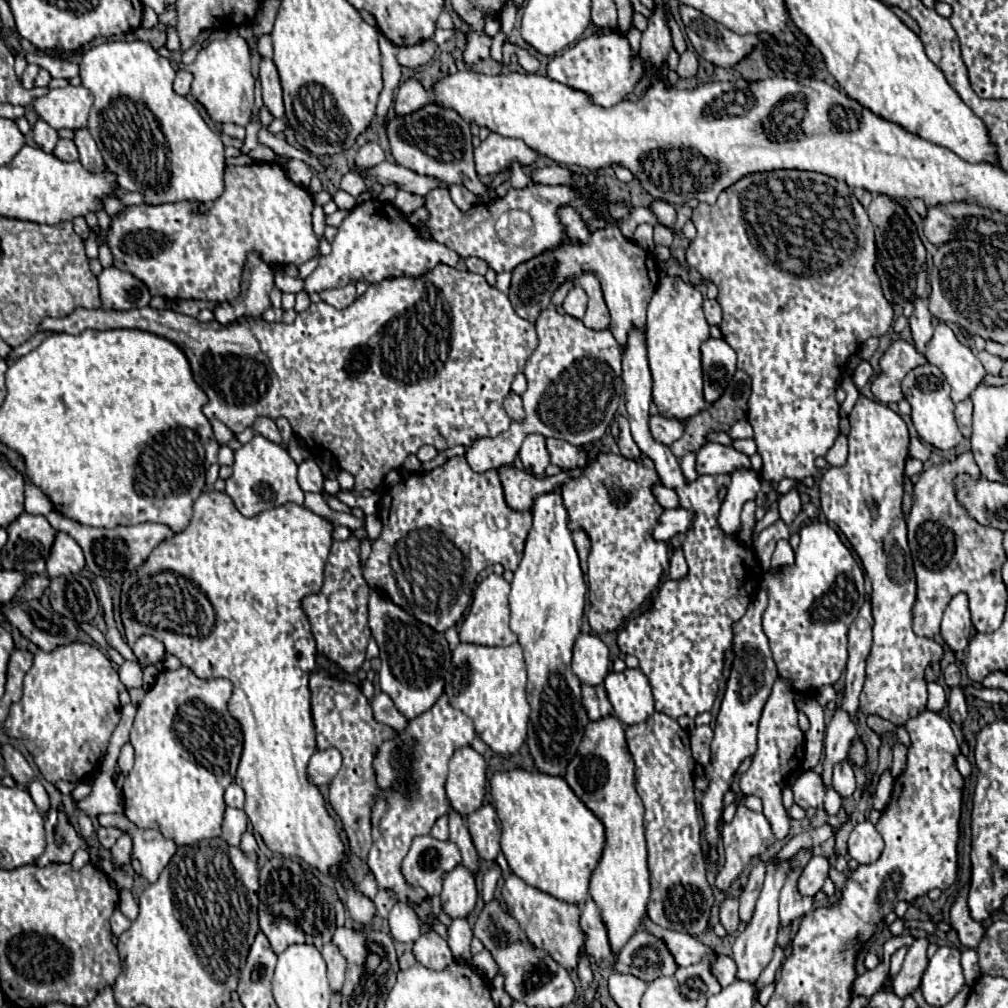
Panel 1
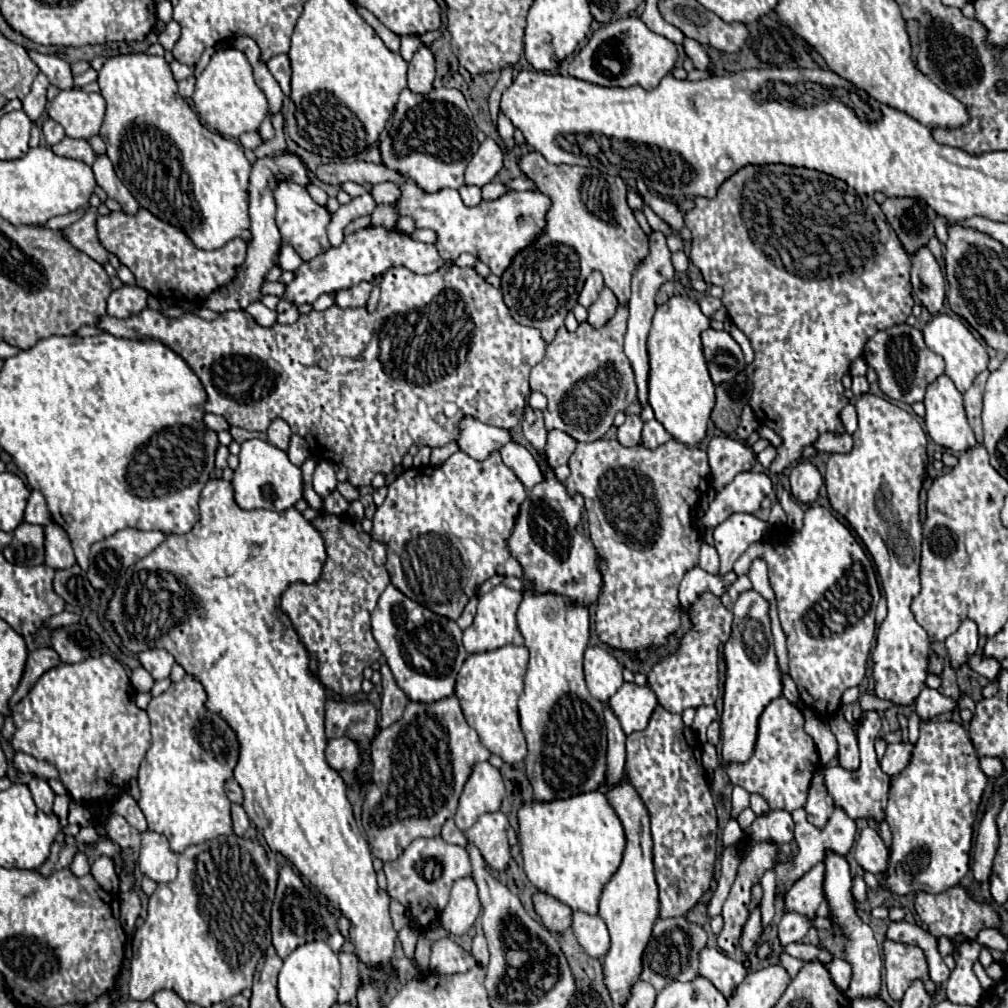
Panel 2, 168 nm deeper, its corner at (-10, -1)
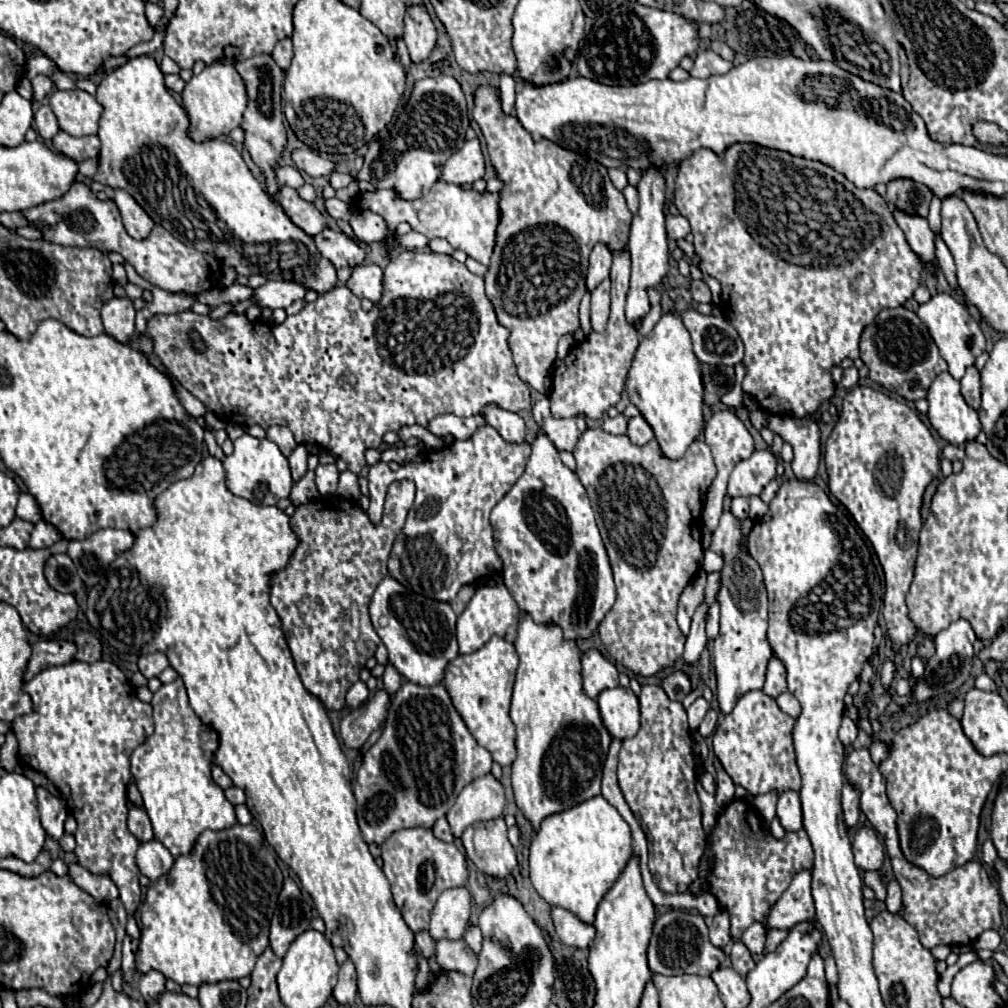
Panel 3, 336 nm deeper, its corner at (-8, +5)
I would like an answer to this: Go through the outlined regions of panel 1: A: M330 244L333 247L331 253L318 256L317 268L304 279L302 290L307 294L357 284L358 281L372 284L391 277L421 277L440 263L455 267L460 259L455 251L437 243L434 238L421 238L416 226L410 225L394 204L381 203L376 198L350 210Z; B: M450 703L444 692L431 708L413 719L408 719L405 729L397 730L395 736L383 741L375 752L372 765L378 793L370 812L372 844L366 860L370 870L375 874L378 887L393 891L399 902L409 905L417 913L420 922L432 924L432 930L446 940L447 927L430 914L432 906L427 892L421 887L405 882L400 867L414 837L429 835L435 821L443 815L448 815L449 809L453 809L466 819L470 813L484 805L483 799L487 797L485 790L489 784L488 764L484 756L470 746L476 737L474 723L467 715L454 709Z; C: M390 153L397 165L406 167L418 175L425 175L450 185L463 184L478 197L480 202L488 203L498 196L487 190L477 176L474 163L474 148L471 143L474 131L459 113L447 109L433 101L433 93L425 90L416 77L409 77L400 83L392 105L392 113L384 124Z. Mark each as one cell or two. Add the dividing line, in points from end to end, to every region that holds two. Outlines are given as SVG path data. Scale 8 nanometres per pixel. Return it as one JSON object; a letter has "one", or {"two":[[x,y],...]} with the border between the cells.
{"A":"one","B":{"two":[[469,746],[465,745],[458,748],[448,761],[445,793],[450,808]]},"C":{"two":[[432,101],[423,104],[411,112],[399,115],[392,113]]}}

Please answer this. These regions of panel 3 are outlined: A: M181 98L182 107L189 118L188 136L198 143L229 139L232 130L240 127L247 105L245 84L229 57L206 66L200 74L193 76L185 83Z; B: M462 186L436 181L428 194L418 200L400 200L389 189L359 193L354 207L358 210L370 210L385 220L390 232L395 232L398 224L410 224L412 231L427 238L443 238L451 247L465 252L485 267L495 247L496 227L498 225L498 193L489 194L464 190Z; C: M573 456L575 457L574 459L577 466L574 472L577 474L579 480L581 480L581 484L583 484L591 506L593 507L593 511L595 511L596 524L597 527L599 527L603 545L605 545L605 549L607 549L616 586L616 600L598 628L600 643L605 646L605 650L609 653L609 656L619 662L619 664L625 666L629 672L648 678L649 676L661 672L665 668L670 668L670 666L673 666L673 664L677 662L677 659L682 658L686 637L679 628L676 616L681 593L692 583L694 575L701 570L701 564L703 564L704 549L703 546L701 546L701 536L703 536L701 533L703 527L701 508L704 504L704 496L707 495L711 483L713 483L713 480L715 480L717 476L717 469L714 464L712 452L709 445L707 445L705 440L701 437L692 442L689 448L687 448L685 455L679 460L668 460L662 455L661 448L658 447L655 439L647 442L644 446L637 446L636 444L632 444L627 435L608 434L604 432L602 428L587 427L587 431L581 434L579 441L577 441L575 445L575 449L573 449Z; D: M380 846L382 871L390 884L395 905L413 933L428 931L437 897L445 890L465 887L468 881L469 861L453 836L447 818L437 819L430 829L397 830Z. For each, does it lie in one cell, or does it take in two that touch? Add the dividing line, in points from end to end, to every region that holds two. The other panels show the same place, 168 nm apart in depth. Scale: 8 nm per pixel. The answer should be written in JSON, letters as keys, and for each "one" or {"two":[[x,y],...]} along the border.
{"A":"one","B":"one","C":"one","D":{"two":[[430,828],[437,838],[448,842],[457,842]]}}

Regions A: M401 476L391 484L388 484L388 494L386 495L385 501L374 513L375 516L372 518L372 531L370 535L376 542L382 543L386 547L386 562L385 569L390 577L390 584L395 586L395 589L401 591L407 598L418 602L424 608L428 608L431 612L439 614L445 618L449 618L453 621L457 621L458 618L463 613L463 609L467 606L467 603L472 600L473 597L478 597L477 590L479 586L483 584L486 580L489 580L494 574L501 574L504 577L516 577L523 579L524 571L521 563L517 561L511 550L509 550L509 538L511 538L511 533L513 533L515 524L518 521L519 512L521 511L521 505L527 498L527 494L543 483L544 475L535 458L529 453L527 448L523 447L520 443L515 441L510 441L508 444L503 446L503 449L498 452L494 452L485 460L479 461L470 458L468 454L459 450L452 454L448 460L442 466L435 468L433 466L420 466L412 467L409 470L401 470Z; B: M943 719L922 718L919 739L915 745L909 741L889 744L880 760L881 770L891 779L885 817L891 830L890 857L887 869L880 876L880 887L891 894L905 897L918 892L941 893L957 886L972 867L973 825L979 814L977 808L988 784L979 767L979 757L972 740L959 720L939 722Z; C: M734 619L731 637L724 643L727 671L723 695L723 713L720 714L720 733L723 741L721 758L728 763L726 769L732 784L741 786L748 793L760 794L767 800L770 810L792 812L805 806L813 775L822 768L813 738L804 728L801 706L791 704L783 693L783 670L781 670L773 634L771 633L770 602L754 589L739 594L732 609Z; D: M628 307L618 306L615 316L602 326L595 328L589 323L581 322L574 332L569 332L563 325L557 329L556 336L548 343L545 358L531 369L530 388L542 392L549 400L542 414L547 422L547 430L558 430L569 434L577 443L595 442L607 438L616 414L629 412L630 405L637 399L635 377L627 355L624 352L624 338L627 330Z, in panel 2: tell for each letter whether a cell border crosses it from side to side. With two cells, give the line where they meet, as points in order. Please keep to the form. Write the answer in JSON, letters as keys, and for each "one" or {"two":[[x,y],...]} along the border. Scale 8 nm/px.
{"A":{"two":[[498,451],[499,457],[528,492]]},"B":{"two":[[914,745],[908,764],[891,779]]},"C":{"two":[[782,695],[775,697],[762,710],[758,718],[753,753],[745,761],[728,763]]},"D":"one"}

